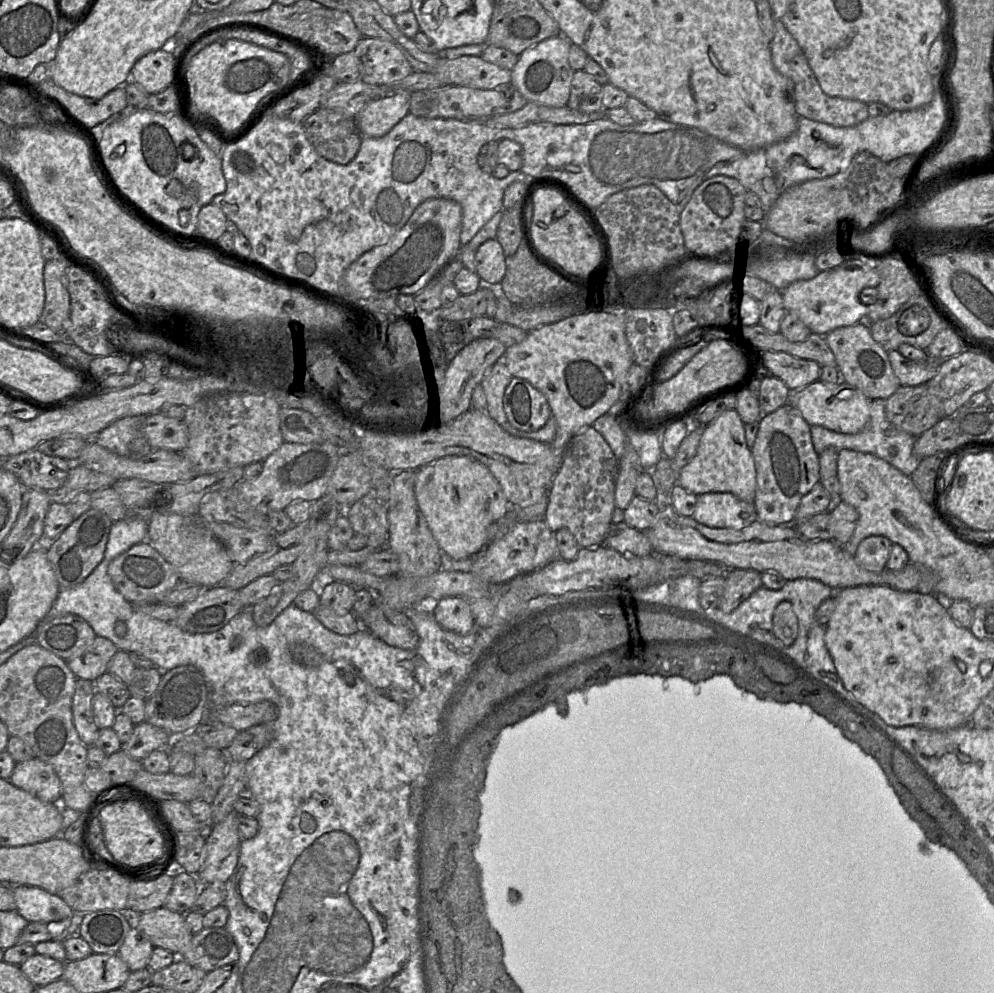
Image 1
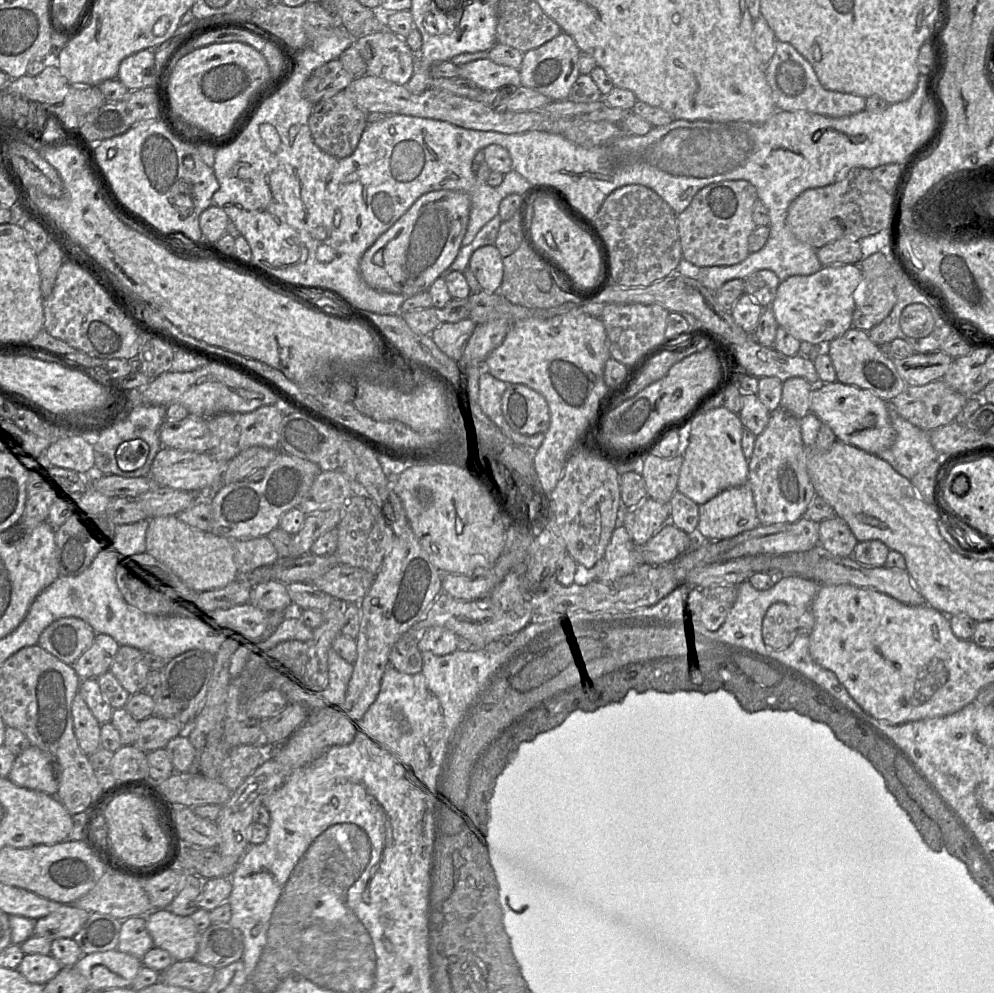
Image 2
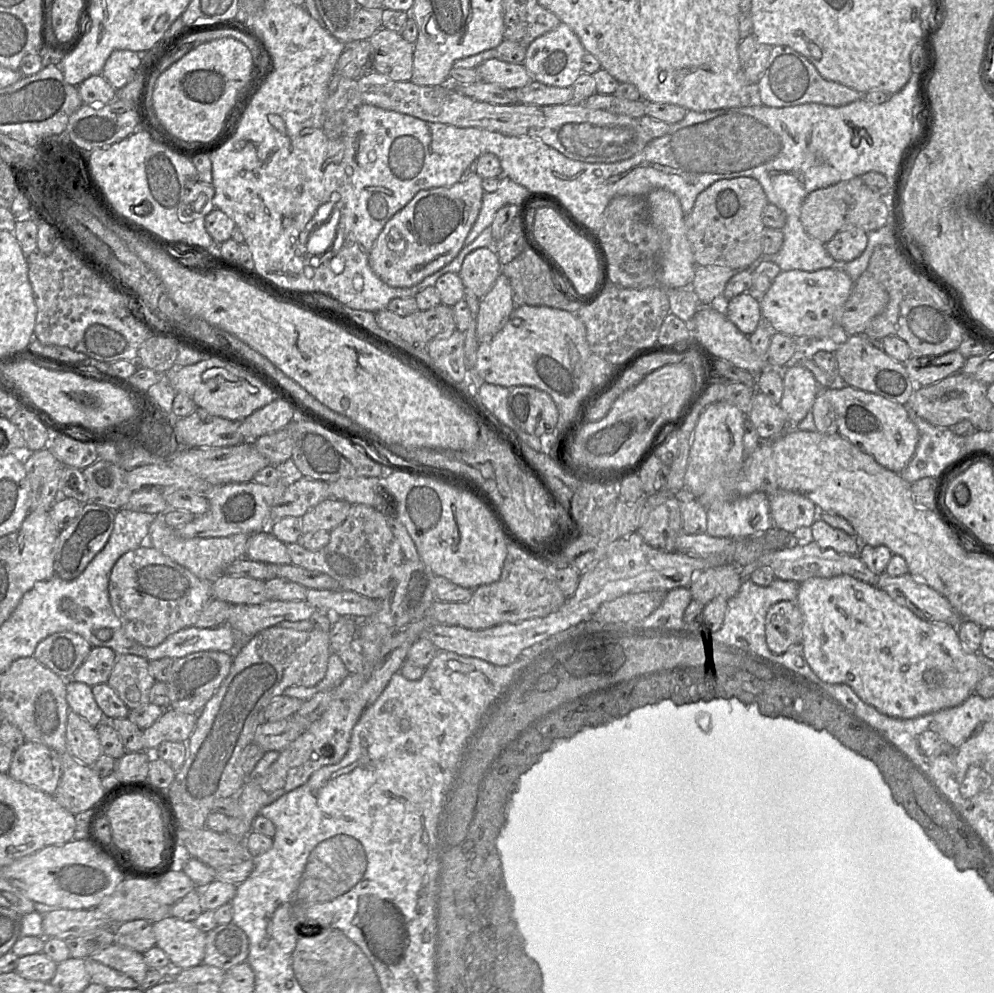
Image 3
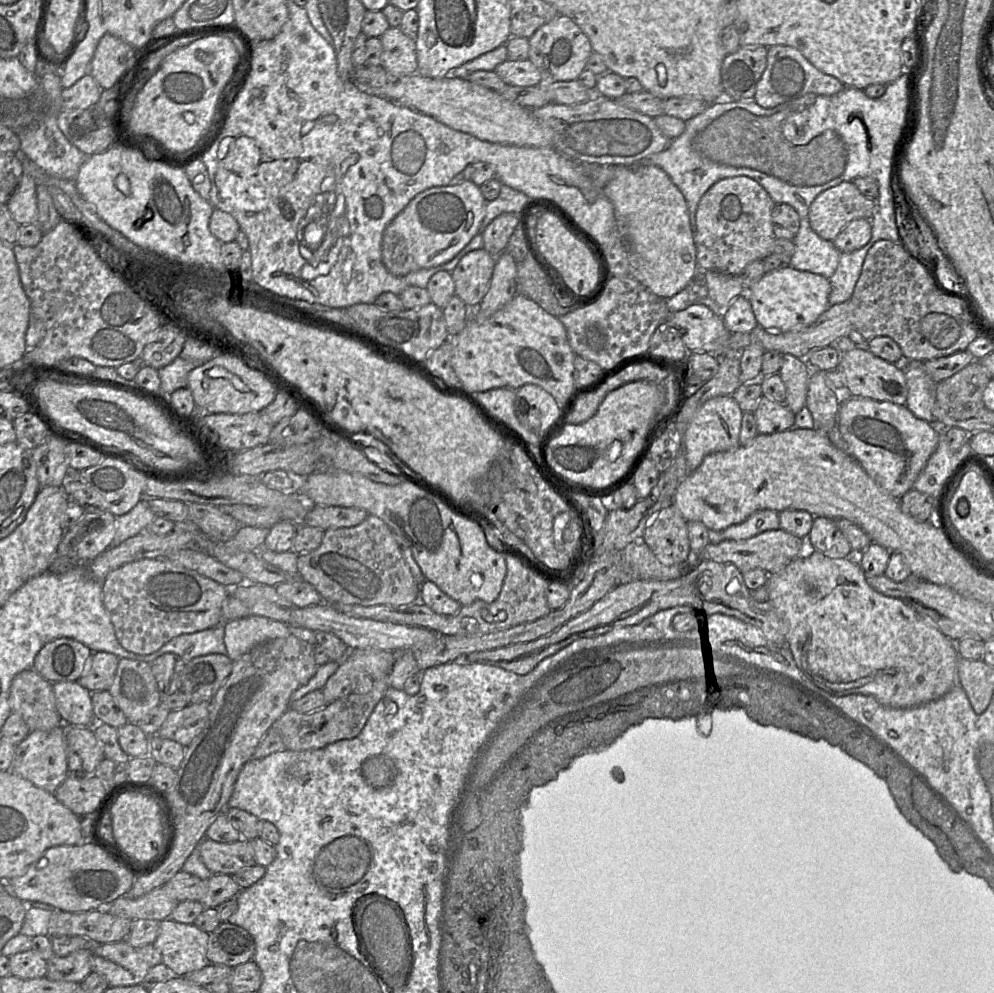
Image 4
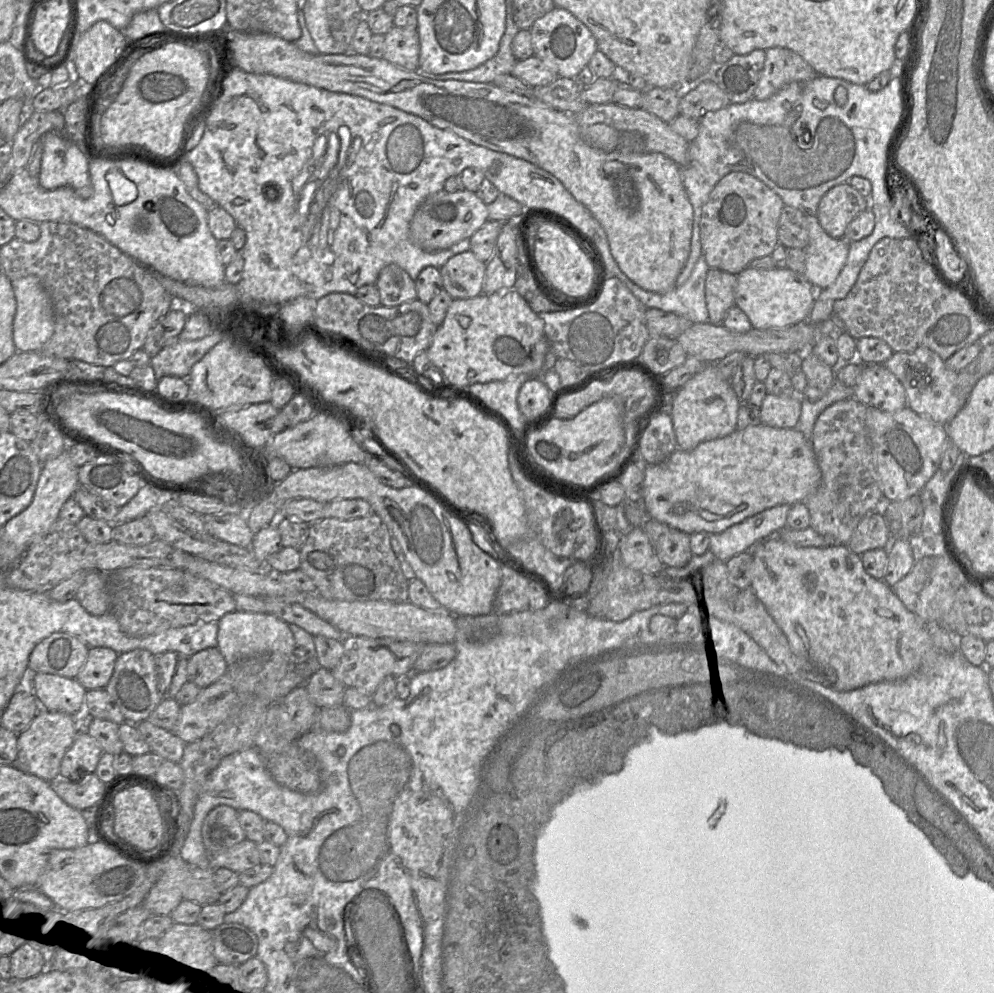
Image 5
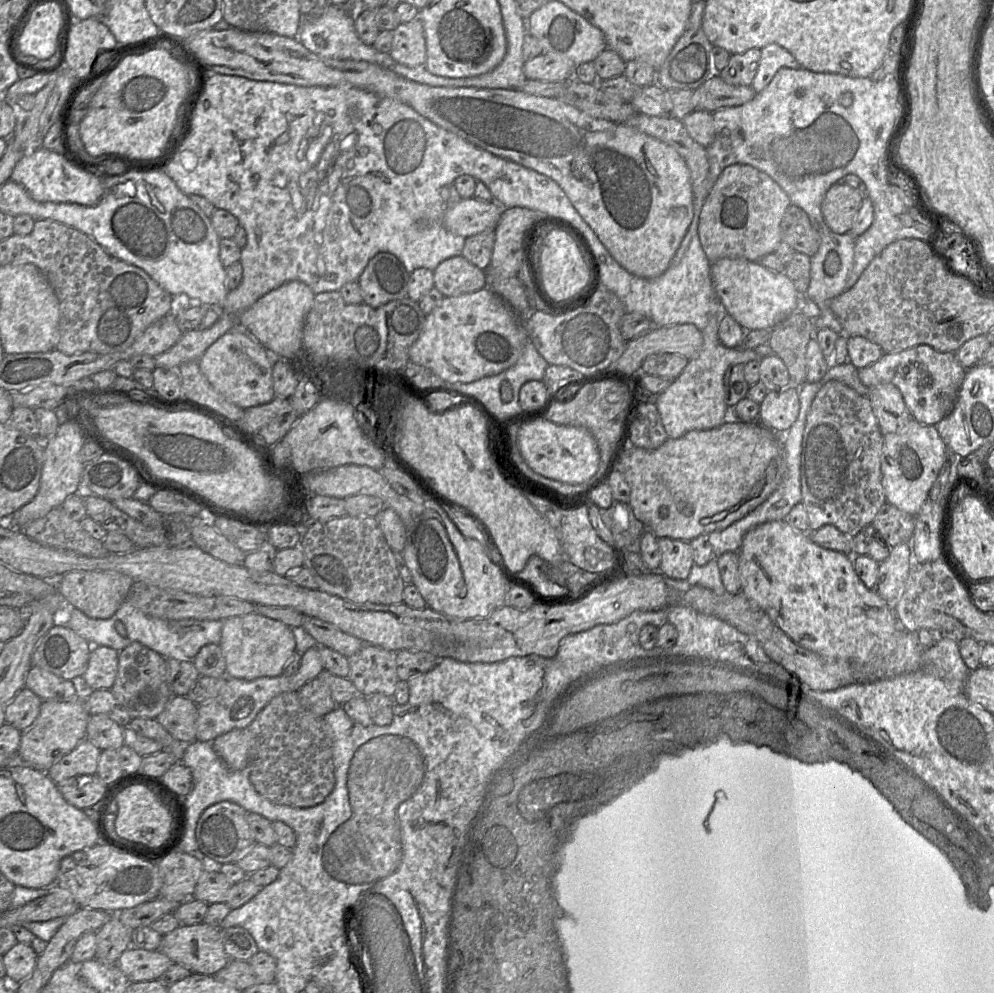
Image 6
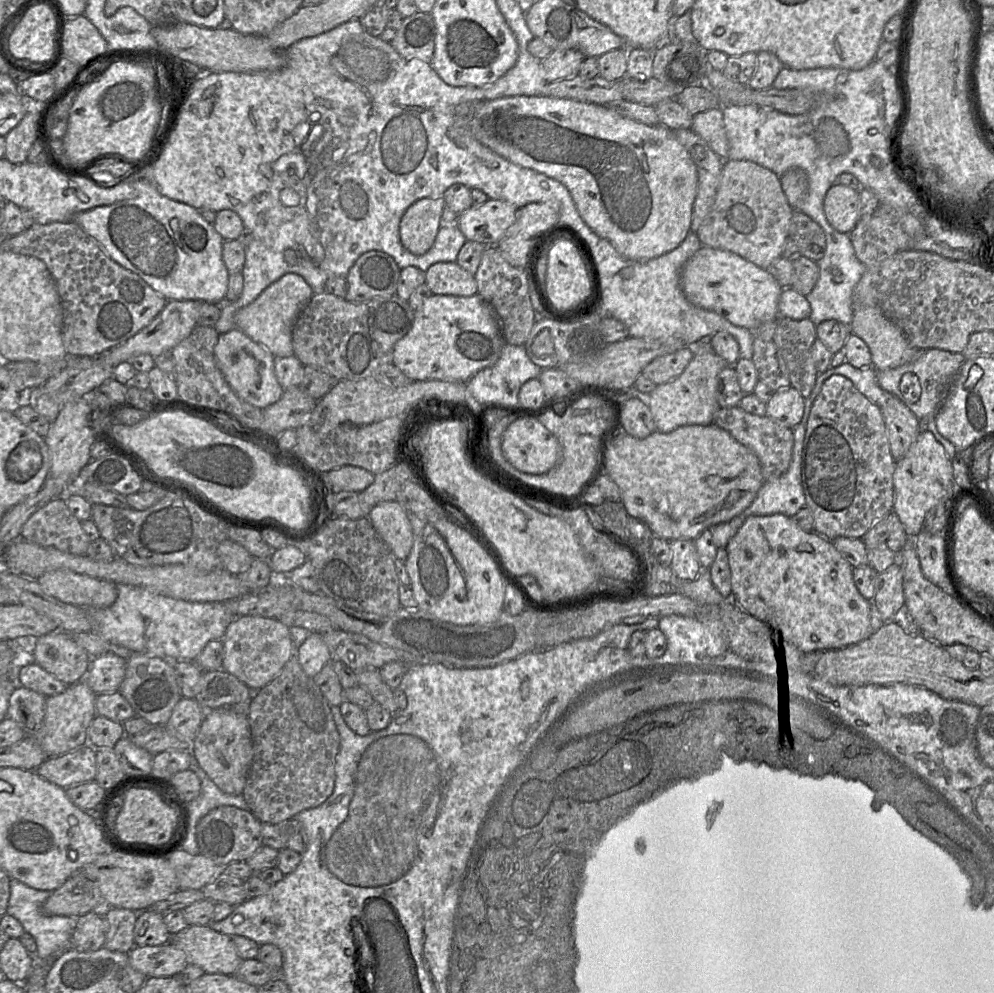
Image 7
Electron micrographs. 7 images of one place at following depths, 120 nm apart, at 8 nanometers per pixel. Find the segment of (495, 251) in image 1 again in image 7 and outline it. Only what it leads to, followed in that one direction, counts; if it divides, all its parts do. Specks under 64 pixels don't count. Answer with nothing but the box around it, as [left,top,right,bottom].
[425,262,477,297]

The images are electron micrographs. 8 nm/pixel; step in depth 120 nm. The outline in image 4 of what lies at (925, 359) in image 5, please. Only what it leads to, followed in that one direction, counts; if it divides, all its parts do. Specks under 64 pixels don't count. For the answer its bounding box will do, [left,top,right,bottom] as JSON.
[902,360,937,423]

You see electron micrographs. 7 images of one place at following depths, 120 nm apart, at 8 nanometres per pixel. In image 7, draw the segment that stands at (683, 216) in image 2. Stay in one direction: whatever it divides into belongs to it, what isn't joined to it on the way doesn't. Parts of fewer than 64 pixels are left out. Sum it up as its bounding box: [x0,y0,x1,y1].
[696,160,792,269]

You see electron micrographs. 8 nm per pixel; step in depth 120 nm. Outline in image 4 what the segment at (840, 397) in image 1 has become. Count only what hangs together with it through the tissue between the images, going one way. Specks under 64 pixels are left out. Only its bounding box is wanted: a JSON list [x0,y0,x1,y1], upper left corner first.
[837,395,939,499]

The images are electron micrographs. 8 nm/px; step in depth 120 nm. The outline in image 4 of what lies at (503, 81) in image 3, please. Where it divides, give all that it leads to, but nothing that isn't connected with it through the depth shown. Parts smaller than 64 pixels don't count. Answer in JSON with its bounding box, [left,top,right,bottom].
[494,58,545,87]

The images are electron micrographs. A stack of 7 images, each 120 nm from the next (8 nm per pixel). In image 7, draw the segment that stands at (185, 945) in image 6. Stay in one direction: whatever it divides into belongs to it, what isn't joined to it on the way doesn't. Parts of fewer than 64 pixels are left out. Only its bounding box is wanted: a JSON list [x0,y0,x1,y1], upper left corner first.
[168,925,242,976]

